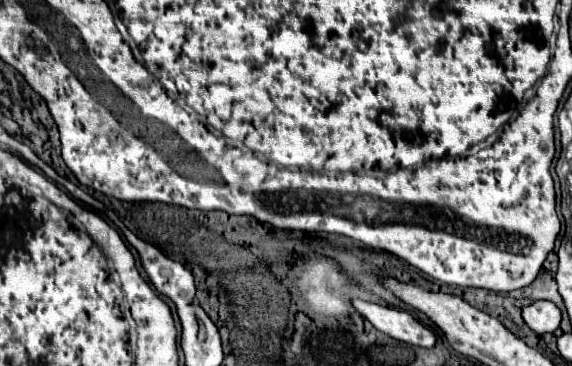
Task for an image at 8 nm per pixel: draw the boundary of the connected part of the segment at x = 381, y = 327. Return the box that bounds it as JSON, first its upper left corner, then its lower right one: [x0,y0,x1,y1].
[353,300,435,348]

